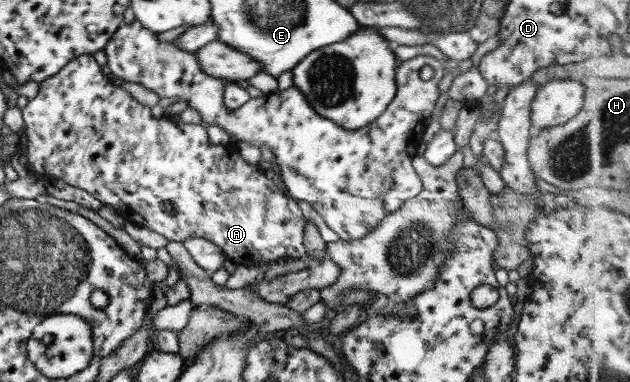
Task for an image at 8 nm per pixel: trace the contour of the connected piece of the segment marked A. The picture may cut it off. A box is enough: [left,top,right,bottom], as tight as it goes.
[19,54,308,266]

